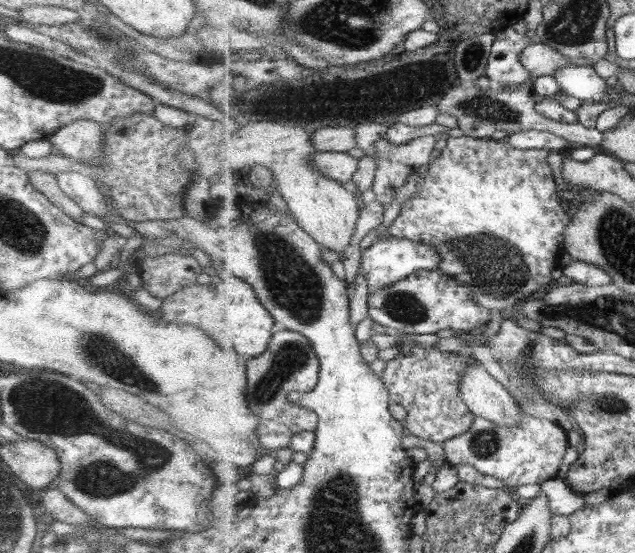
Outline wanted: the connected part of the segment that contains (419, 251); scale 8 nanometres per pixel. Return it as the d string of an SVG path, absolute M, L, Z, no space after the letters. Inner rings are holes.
M384 239L373 243L369 248L362 251L362 260L359 271L364 274L368 283L369 294L377 289L385 288L386 286L395 284L397 281L402 281L413 273L422 271L436 271L439 269L441 256L434 247L430 245L418 245L410 239Z

